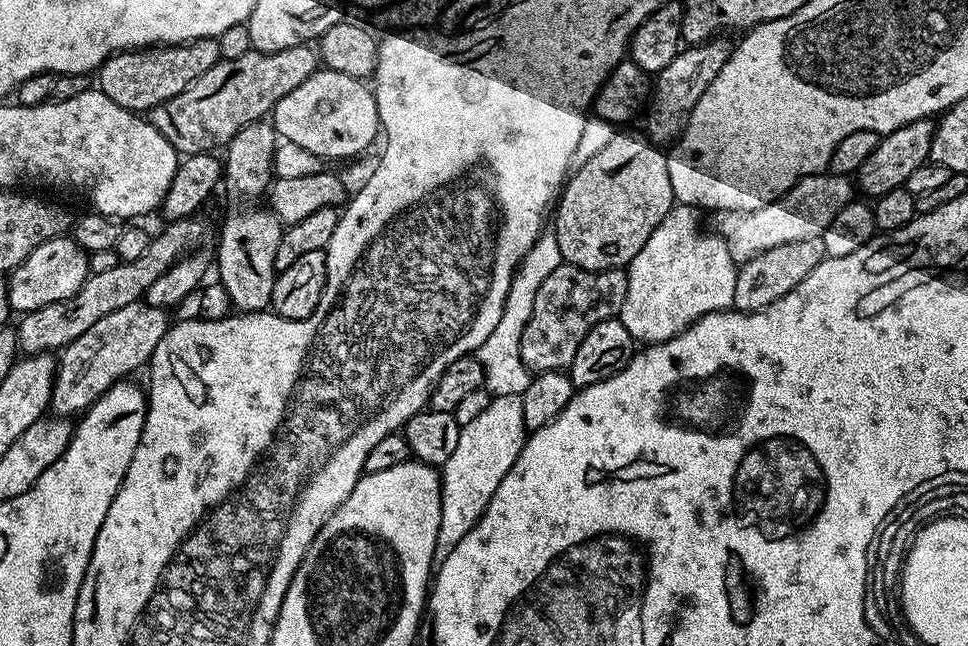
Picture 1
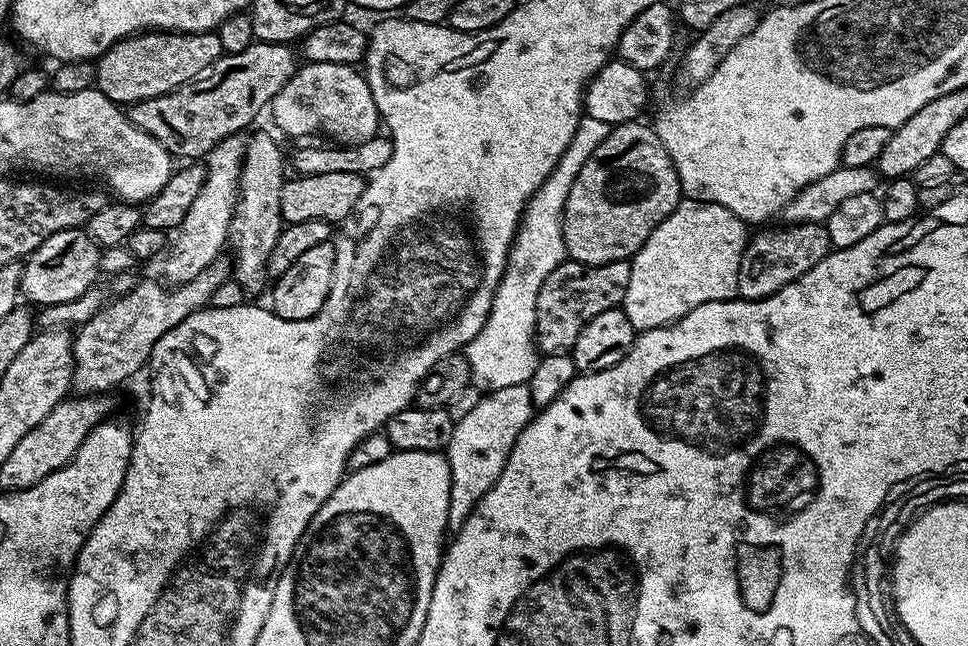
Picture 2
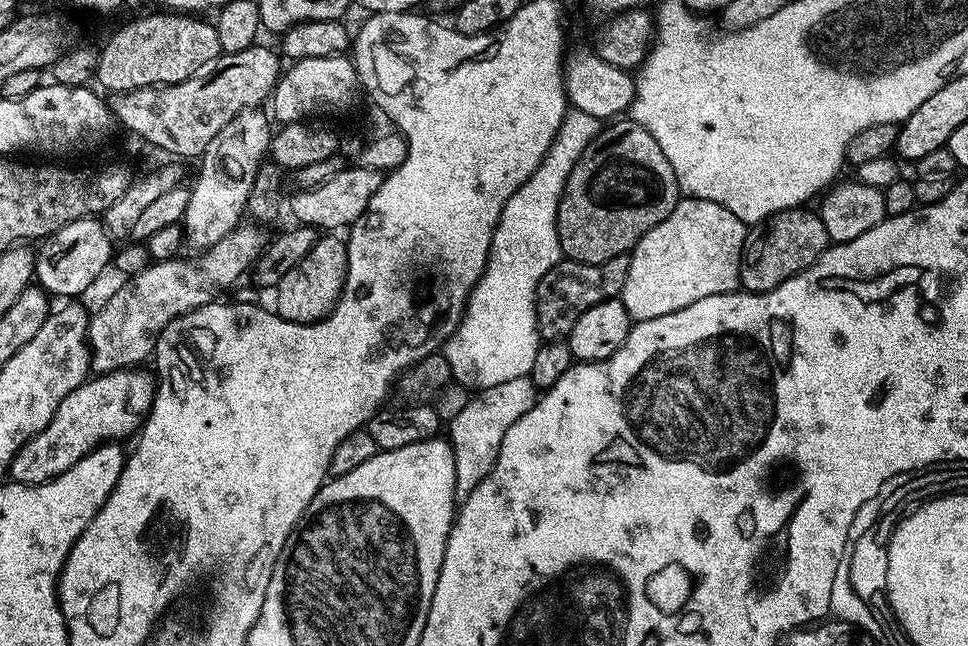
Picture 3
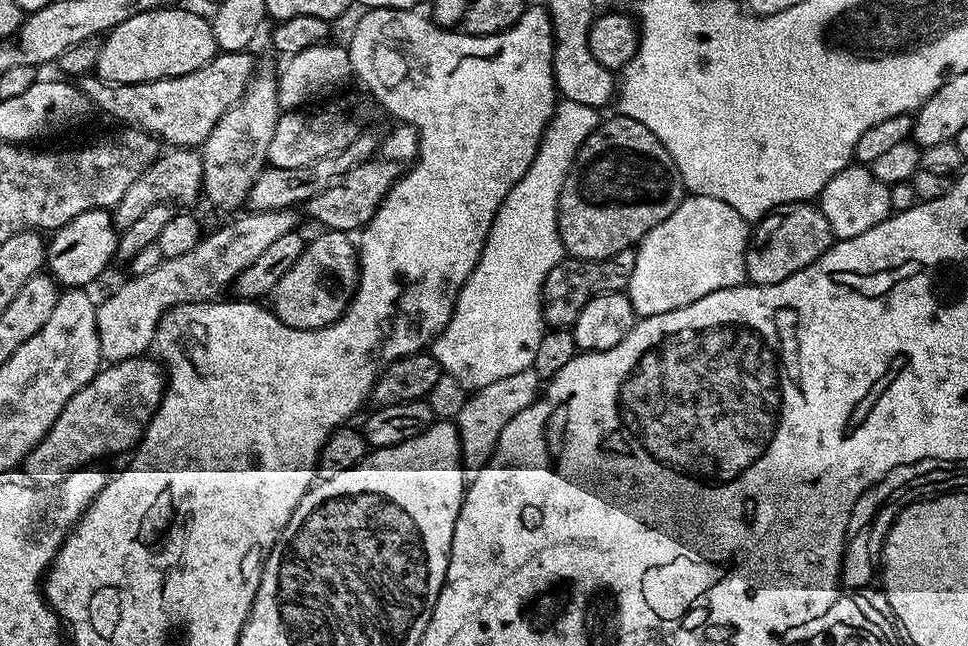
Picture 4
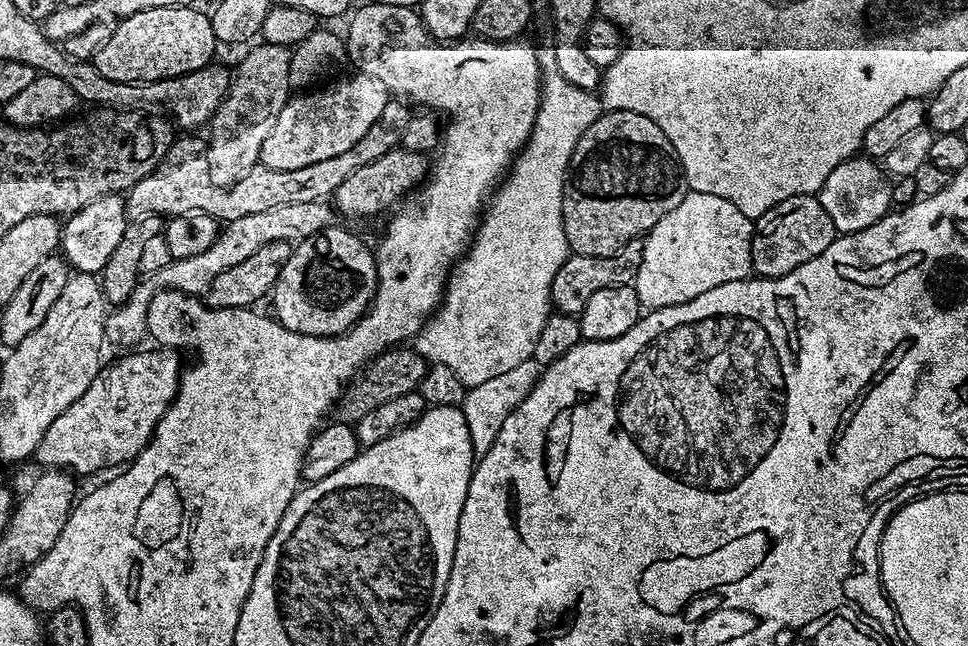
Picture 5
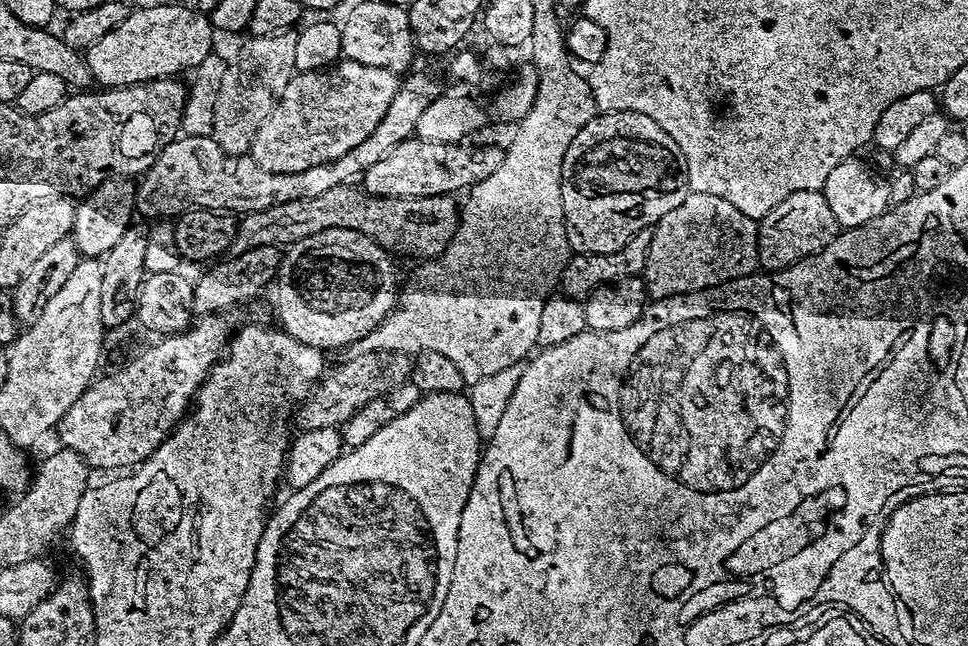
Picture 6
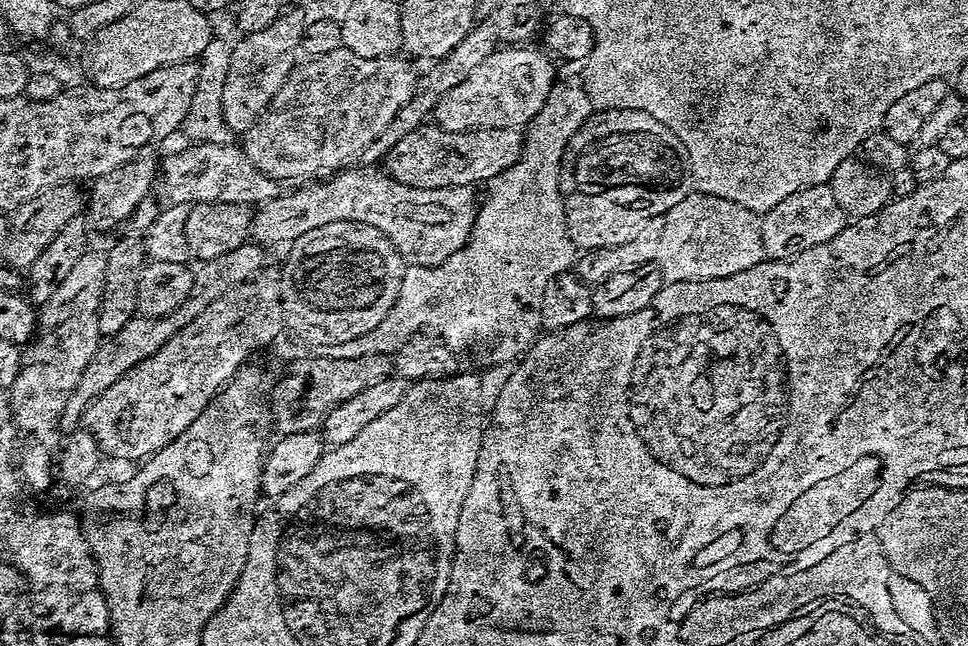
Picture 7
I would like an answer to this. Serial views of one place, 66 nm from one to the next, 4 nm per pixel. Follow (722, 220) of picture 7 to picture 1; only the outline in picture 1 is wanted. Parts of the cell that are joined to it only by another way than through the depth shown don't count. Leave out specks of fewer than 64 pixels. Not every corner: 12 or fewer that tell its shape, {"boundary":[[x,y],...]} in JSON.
{"boundary":[[673,206],[626,269],[641,345],[732,308],[738,265]]}

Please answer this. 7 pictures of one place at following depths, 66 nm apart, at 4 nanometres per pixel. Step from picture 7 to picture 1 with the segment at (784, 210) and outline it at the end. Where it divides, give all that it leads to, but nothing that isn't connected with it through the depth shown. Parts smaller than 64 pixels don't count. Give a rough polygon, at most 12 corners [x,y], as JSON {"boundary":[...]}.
{"boundary":[[821,238],[739,265],[732,308],[757,312],[825,260]]}

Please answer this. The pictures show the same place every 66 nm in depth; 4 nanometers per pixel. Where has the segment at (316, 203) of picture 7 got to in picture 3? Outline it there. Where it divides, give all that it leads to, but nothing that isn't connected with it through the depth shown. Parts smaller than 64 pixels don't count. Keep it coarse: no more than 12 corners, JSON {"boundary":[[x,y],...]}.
{"boundary":[[235,228],[193,260],[149,263],[91,313],[97,373],[135,368],[174,318],[215,304],[260,259]]}

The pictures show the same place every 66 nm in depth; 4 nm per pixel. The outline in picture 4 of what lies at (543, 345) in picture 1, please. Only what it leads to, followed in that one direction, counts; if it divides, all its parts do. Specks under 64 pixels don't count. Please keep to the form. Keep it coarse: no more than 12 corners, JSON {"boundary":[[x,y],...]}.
{"boundary":[[632,248],[561,260],[540,291],[545,325],[571,329],[582,306],[624,292]]}

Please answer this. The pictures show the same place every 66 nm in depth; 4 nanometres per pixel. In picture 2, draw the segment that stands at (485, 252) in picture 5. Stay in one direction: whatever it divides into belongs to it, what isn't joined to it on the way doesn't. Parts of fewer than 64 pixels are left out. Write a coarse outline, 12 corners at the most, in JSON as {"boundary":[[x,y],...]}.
{"boundary":[[581,115],[528,199],[490,314],[462,352],[481,393],[527,384],[564,203],[609,125]]}

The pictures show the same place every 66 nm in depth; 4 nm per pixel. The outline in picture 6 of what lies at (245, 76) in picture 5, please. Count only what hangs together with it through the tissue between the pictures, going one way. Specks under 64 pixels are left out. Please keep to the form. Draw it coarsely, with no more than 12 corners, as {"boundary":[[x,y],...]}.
{"boundary":[[299,31],[252,36],[213,103],[222,150],[243,156],[296,75]]}

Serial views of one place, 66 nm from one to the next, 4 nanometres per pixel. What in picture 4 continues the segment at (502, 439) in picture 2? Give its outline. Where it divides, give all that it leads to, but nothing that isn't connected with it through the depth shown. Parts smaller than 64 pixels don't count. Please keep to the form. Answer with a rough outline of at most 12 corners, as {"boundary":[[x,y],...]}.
{"boundary":[[530,367],[482,386],[454,423],[460,458],[475,474],[490,462],[514,414],[541,391]]}

